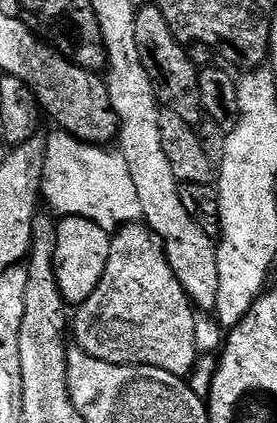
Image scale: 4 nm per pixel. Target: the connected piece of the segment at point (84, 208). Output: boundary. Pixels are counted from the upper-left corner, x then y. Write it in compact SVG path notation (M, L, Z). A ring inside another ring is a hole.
M62 131L56 132L56 134L56 137L53 137L53 135L47 137L47 154L45 155L45 171L43 172L43 188L41 190L46 204L48 201L56 209L56 211L54 210L56 214L63 217L84 217L108 231L115 231L122 226L138 222L143 215L141 211L141 199L137 199L137 187L133 187L133 175L129 175L129 167L125 163L122 152L114 151L115 153L110 153L110 148L89 145L86 141L79 141L76 137L71 137Z

